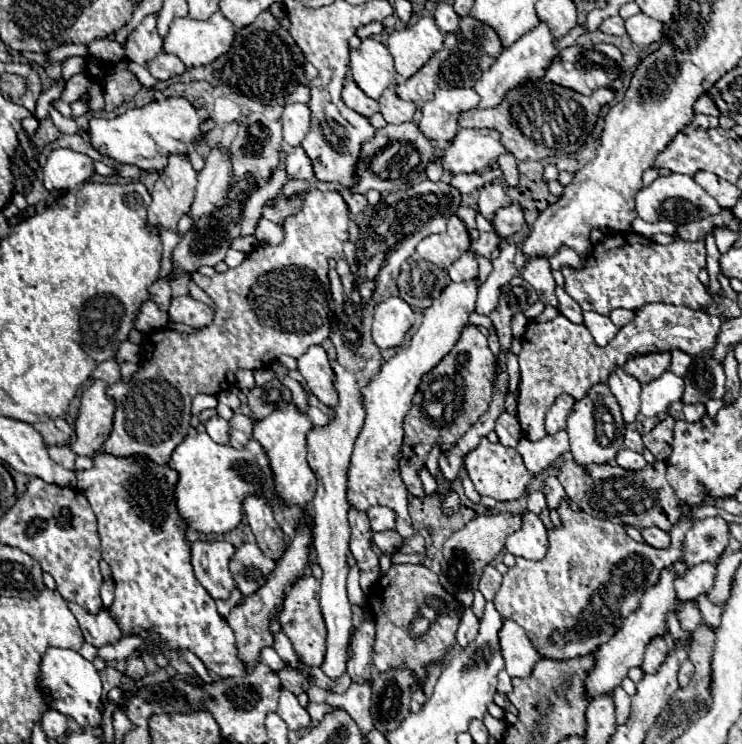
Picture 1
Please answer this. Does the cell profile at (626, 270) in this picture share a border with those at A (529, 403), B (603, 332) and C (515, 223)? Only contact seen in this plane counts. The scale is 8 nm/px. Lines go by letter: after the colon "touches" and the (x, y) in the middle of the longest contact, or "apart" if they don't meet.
A: touches (671, 304)
B: touches (596, 312)
C: apart

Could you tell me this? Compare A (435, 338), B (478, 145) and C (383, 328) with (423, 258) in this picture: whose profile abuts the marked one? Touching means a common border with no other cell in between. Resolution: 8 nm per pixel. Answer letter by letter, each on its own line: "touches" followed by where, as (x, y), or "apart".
A: touches (437, 297)
B: apart
C: touches (407, 303)

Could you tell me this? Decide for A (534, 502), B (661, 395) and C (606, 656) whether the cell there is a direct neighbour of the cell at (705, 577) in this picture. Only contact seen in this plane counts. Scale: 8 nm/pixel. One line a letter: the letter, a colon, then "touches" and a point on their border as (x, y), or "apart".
A: apart
B: apart
C: touches (675, 587)

